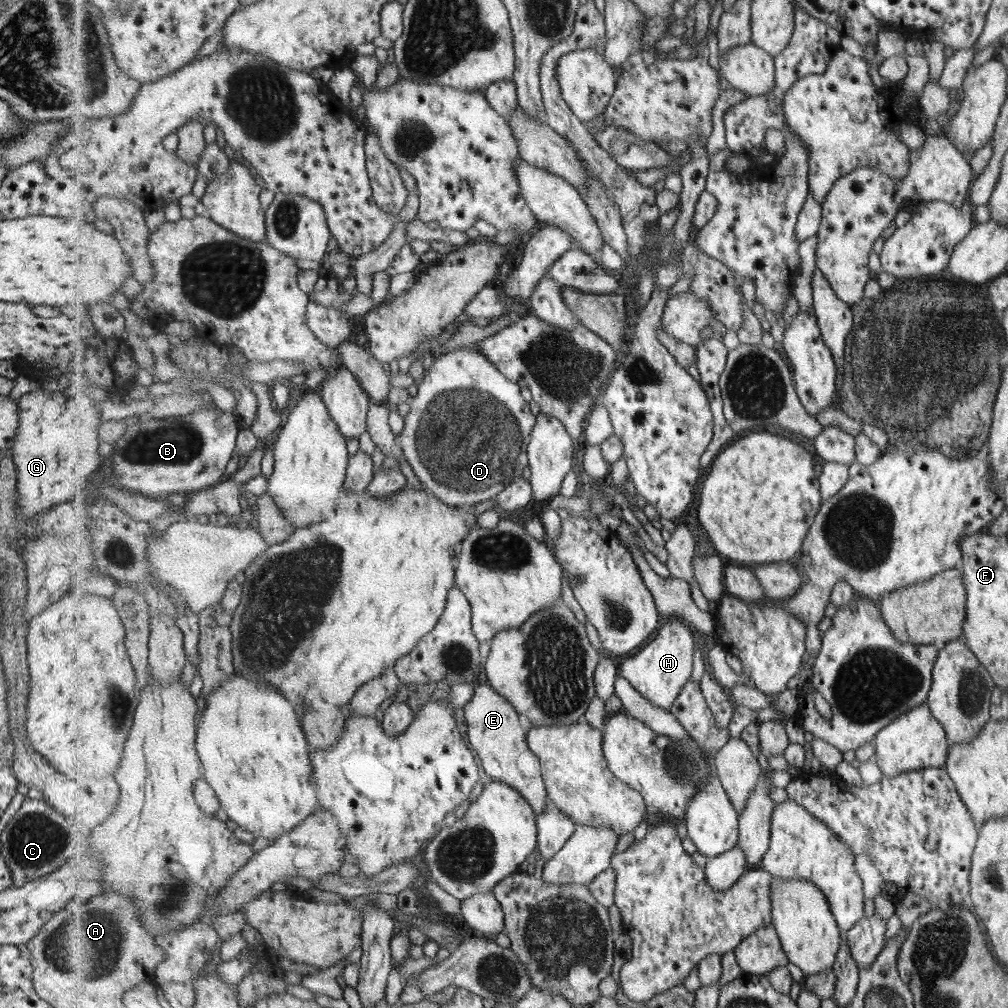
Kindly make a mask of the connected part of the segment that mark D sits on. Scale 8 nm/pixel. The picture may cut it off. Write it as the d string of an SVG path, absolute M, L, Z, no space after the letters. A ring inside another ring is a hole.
M475 344L441 354L424 372L424 377L418 384L417 395L405 408L404 429L397 436L397 442L401 443L403 456L419 480L441 502L453 507L471 508L495 500L530 466L528 445L537 418L531 412L529 402L525 402L521 396L521 388L501 374Z

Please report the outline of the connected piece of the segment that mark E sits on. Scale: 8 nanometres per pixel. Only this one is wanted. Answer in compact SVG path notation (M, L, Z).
M479 680L475 694L463 708L468 725L468 741L478 754L484 772L495 781L503 781L516 788L531 803L537 816L548 808L548 790L544 781L540 758L528 745L528 724L516 706L499 694L487 681Z

